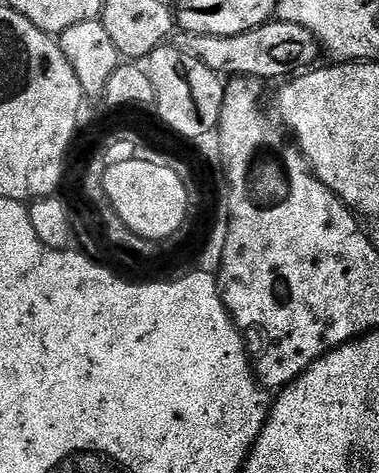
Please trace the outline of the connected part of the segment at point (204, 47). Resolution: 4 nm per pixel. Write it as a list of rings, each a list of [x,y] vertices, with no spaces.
[[[272,19],[253,31],[232,37],[183,33],[180,38],[177,41],[180,49],[193,54],[197,60],[205,63],[205,67],[209,67],[213,72],[227,79],[236,77],[258,77],[260,79],[283,77],[282,79],[287,79],[314,66],[318,62],[315,60],[321,57],[319,42],[308,29],[297,23],[278,19]]]

